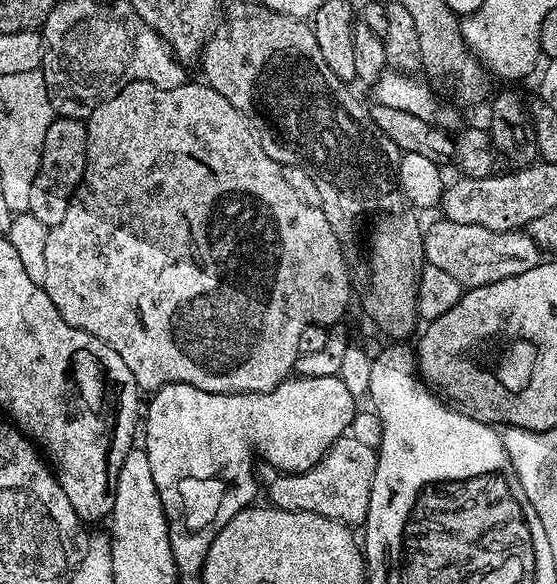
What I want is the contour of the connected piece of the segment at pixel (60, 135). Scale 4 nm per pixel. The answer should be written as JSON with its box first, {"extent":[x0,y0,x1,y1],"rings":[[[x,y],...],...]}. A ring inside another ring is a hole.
{"extent":[29,116,89,226],"rings":[[[57,116],[51,122],[47,130],[47,138],[43,138],[39,170],[31,186],[29,212],[35,218],[39,218],[39,222],[50,226],[63,222],[67,214],[67,206],[75,190],[85,178],[88,137],[89,129],[85,120],[76,120],[70,116]]]}

